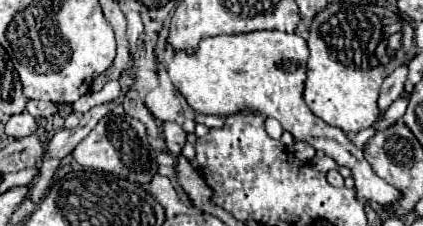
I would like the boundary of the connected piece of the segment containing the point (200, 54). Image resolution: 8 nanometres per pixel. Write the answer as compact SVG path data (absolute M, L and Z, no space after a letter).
M250 31L240 35L206 37L192 55L178 49L168 65L168 75L172 85L184 95L196 113L224 117L242 107L252 107L266 117L276 117L296 141L306 141L314 149L322 149L340 165L350 167L358 199L376 201L382 207L396 203L402 199L402 191L388 185L372 171L362 149L354 147L342 129L324 123L304 103L302 89L306 79L306 59L308 45L302 37L280 31Z

